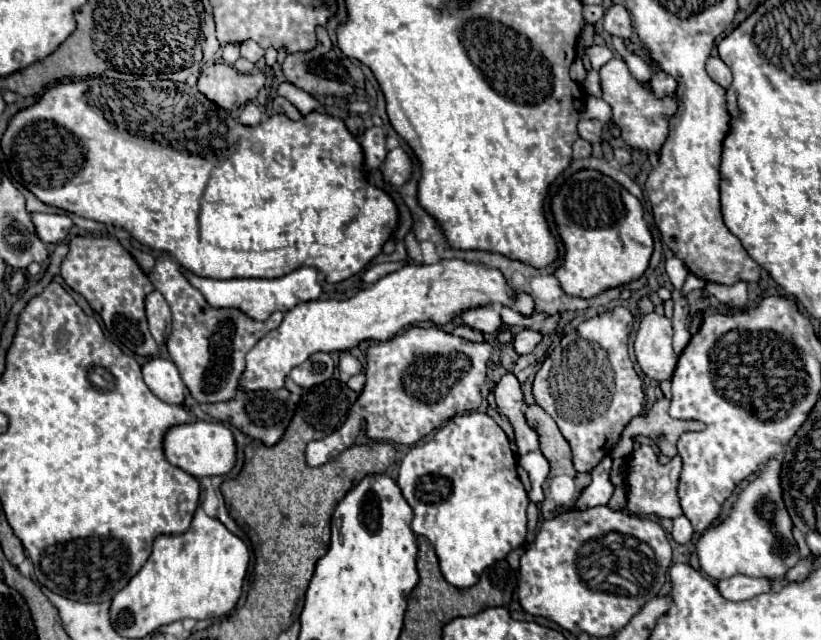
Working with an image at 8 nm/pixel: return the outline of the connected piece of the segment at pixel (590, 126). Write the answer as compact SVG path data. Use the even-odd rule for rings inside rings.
M582 119L578 123L578 133L582 139L590 141L590 143L600 143L600 135L602 135L602 123L596 119Z

